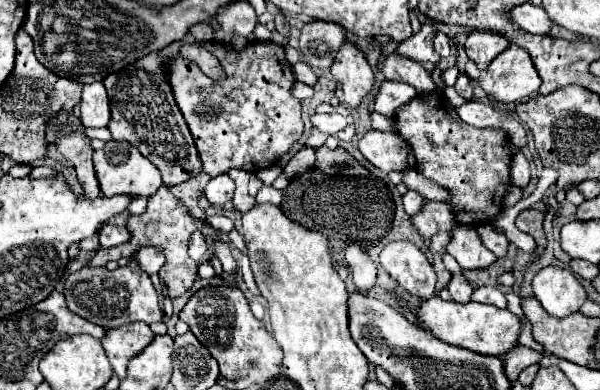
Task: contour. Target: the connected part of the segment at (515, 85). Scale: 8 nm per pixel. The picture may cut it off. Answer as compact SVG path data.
M512 44L508 50L504 50L504 54L498 54L496 60L492 60L492 64L488 68L480 70L474 62L468 62L464 72L478 86L482 86L488 92L488 96L492 96L498 102L520 102L520 100L536 94L540 84L542 84L536 68L534 68L534 62L532 62L532 58L528 54L528 50L524 50L524 48L516 46L516 44Z

